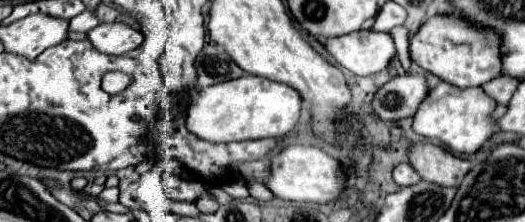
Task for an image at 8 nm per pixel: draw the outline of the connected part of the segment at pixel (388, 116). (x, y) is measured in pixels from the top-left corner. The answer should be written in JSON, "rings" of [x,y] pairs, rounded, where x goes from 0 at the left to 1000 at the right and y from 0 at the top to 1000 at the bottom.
{"rings":[[[790,333],[752,342],[714,414],[707,486],[710,514],[726,541],[764,541],[790,514],[810,423],[813,423],[813,378],[806,342]]]}

